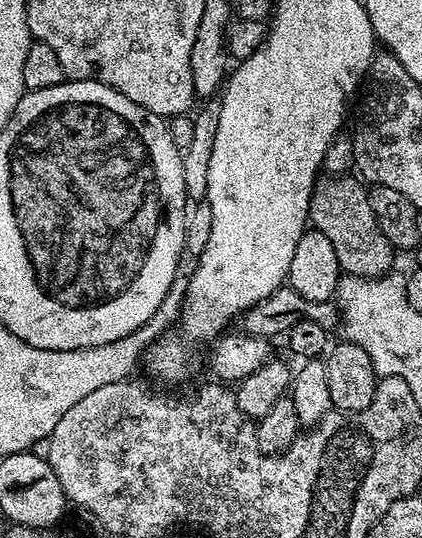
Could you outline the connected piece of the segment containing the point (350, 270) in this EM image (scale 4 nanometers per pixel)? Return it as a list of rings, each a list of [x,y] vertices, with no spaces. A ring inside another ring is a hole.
[[[326,174],[315,183],[310,195],[309,223],[336,249],[343,273],[350,276],[384,276],[395,267],[396,249],[384,238],[384,230],[372,214],[367,185],[354,174]]]

